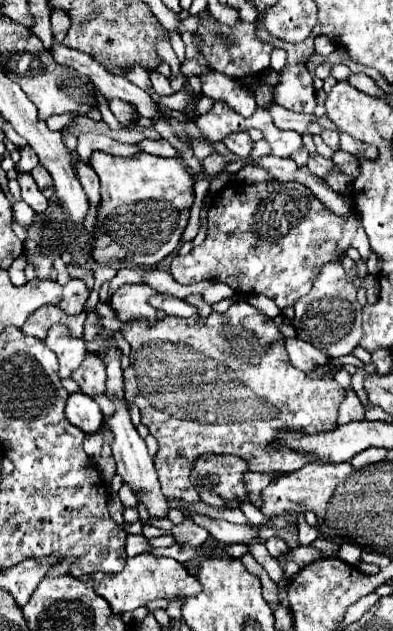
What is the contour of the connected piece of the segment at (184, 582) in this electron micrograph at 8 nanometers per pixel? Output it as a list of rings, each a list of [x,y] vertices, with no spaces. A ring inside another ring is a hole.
[[[142,552],[134,558],[128,558],[120,574],[94,572],[94,576],[78,576],[78,580],[92,580],[96,594],[106,598],[110,608],[116,614],[132,612],[140,606],[146,606],[150,600],[156,600],[156,598],[172,600],[176,596],[196,596],[202,590],[196,576],[192,576],[180,562],[172,558],[158,558],[158,556],[152,556],[150,552]]]

